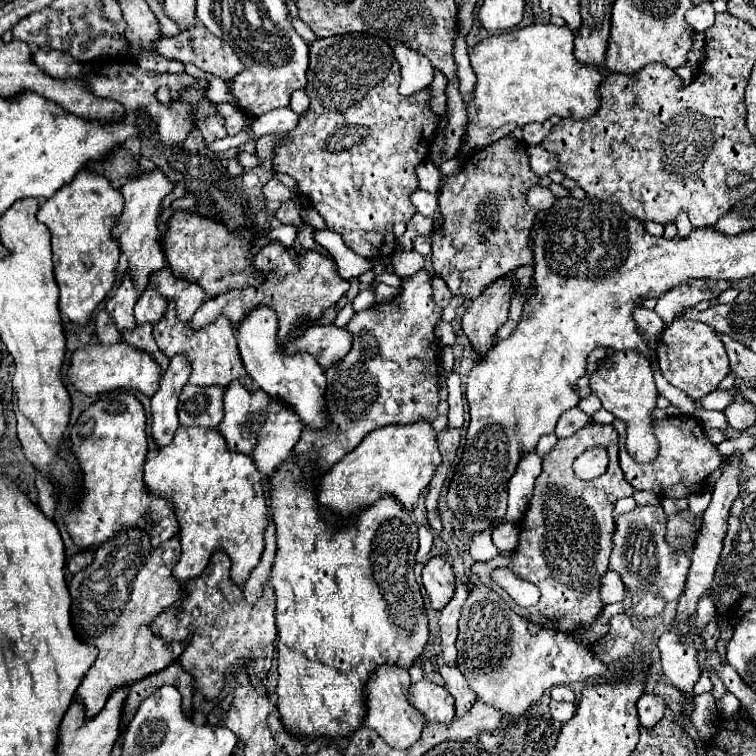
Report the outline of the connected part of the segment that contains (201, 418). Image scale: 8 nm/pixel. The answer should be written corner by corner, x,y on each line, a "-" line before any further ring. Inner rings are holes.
185,385
179,395
179,423
217,429
223,421
223,387

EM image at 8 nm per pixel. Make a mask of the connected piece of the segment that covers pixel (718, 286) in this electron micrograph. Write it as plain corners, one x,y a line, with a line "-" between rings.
691,279
691,283
683,283
683,287
665,291
657,299
655,311
667,325
671,325
683,309
695,307
699,301
711,301
731,287
733,283
725,279

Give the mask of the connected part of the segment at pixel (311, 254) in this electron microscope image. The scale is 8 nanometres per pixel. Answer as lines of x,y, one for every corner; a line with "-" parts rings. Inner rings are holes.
269,241
255,255
253,265
259,271
267,273
263,285
247,287
247,289
239,289
239,291
227,291
223,295
217,295
215,299
205,301
193,315
191,327
205,327
211,321
215,321
219,315
225,315
231,323
239,323
239,319
243,319
253,307
263,303
263,305
271,305
277,311
279,339
285,341
289,337
291,325
295,323
297,317
303,317
303,315
309,315
309,319
321,317
323,311
327,311
331,305
335,305
351,287
351,283
339,275
337,263
331,255
321,255
319,251
313,251
313,249
295,251
295,247
285,247
279,241
-
267,261
273,271
267,271

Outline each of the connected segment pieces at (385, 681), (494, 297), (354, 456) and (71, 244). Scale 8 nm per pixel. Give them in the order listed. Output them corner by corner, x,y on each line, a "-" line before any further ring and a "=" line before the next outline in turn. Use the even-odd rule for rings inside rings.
381,665
377,667
371,677
365,683
365,725
375,729
391,747
395,749
407,749
409,745
413,745
423,729
423,713
417,711
407,699
405,693
411,685
409,673
407,669
399,667
399,665
=
505,277
489,285
483,295
479,295
465,311
461,319
463,333
467,335
473,351
479,353
479,357
483,357
495,345
495,335
499,327
507,323
509,301
511,283
=
419,419
419,423
409,423
409,425
381,427
379,431
371,431
371,435
367,435
367,439
363,439
363,443
359,447
355,447
355,451
347,453
339,463
335,463
335,467
331,467
329,473
325,473
321,477
317,501
321,505
341,513
341,515
353,515
357,509
367,507
369,503
373,503
381,495
391,493
393,497
399,499
399,503
405,509
411,511
417,503
419,493
433,479
435,469
437,469
439,463
441,463
441,453
439,453
439,445
437,445
437,431
425,419
=
79,171
79,175
47,199
37,213
37,219
51,231
55,281
61,289
59,309
75,325
85,327
95,307
115,285
121,249
111,237
111,231
115,223
119,223
121,211
123,195
115,191
103,175

